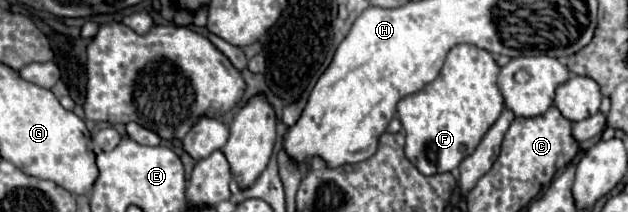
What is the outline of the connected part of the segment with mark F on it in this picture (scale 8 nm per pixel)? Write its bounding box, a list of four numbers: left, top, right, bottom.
[397,45,503,175]

